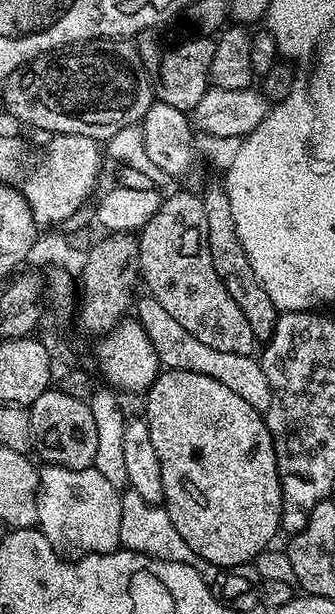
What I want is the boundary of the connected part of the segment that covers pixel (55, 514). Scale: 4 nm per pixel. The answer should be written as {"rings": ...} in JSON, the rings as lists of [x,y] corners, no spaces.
{"rings":[[[45,464],[39,470],[37,526],[53,549],[70,550],[70,555],[110,554],[121,546],[119,516],[121,494],[107,476],[92,468],[72,470],[66,466]]]}

